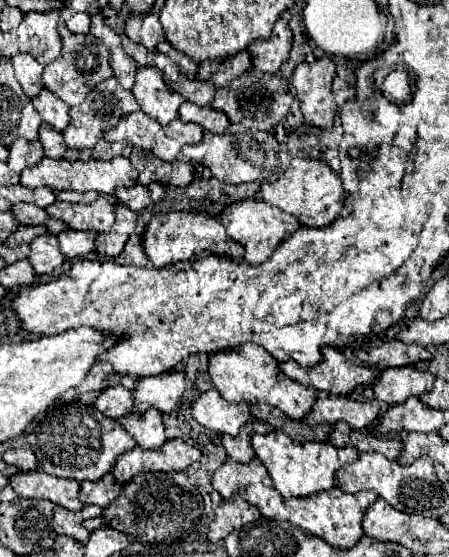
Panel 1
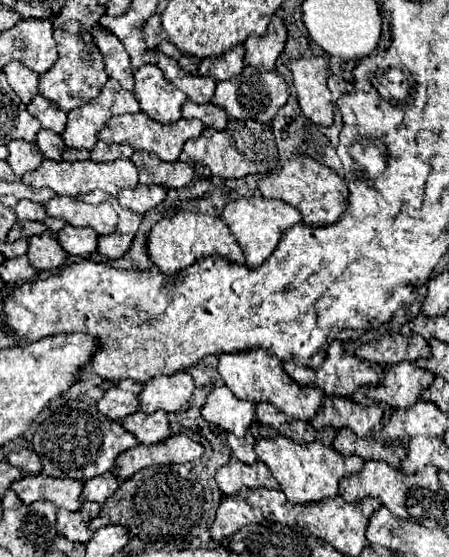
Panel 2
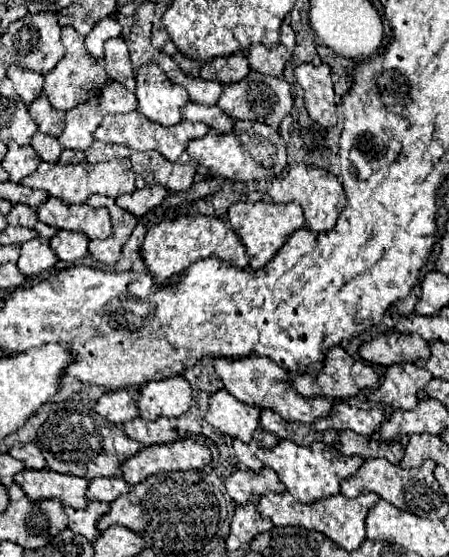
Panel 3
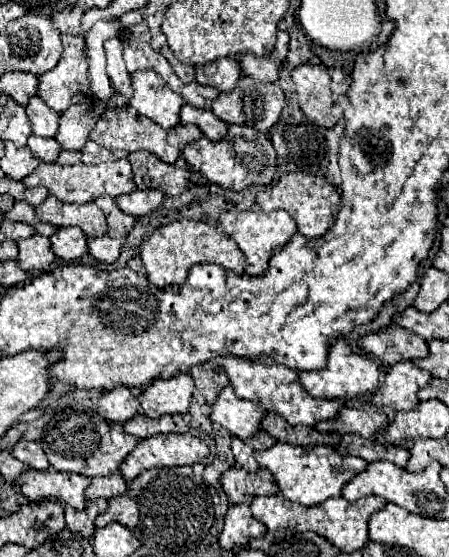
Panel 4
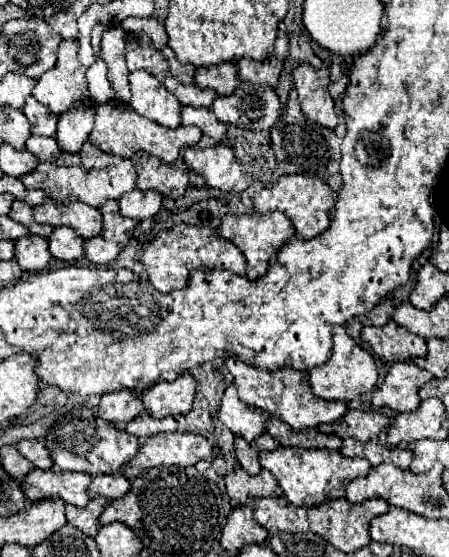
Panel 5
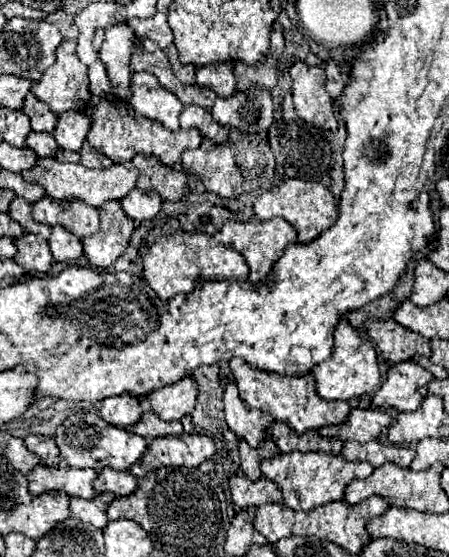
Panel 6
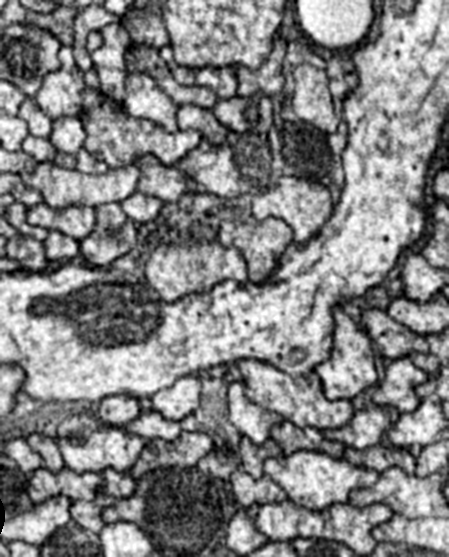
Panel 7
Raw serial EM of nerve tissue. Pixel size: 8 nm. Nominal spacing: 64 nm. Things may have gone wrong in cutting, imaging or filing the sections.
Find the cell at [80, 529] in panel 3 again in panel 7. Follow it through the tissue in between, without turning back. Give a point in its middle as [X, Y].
[89, 514]

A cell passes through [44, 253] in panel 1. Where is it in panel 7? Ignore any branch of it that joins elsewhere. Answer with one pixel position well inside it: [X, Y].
[30, 254]

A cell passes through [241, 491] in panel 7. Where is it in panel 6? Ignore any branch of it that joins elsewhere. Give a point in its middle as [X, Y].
[243, 493]

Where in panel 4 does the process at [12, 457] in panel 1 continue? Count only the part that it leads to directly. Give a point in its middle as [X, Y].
[30, 452]

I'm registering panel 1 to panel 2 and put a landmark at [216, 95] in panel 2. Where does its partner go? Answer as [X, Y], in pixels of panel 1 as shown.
[216, 100]

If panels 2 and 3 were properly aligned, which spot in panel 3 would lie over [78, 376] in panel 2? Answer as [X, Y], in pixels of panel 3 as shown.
[75, 379]

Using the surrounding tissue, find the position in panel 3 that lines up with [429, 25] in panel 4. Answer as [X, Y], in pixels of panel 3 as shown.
[425, 33]

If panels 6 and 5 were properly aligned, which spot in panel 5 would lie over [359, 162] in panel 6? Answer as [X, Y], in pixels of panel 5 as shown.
[357, 160]

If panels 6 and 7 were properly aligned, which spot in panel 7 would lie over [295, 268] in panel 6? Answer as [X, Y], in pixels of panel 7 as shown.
[292, 265]

